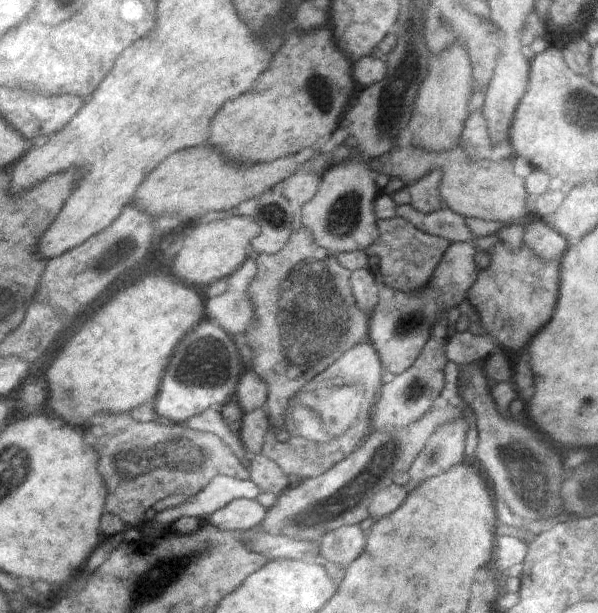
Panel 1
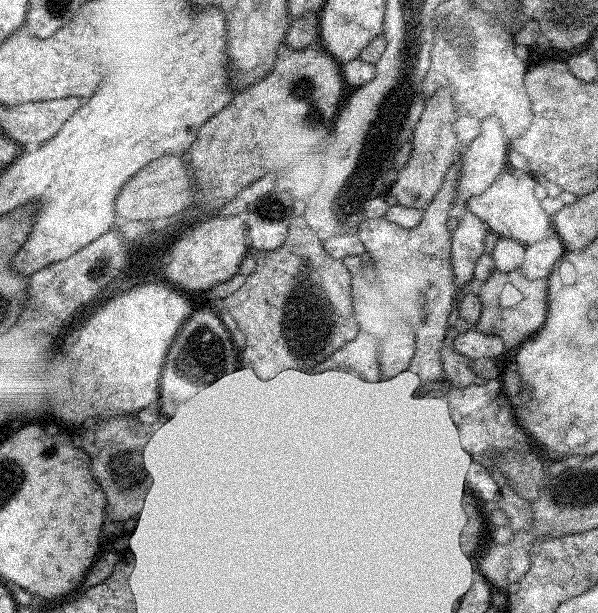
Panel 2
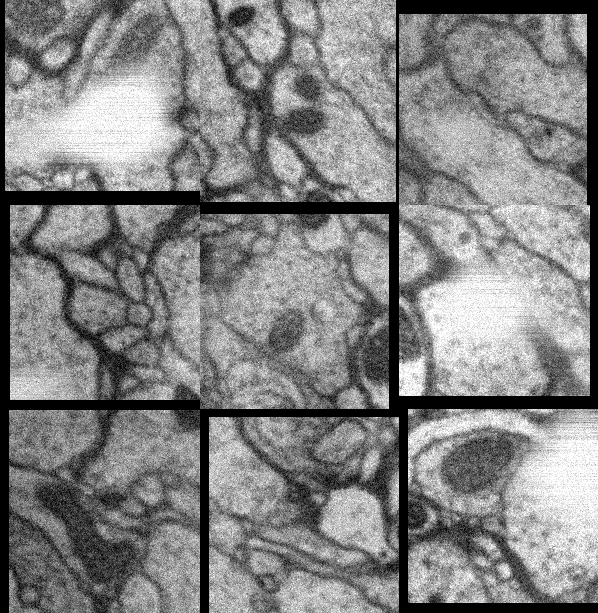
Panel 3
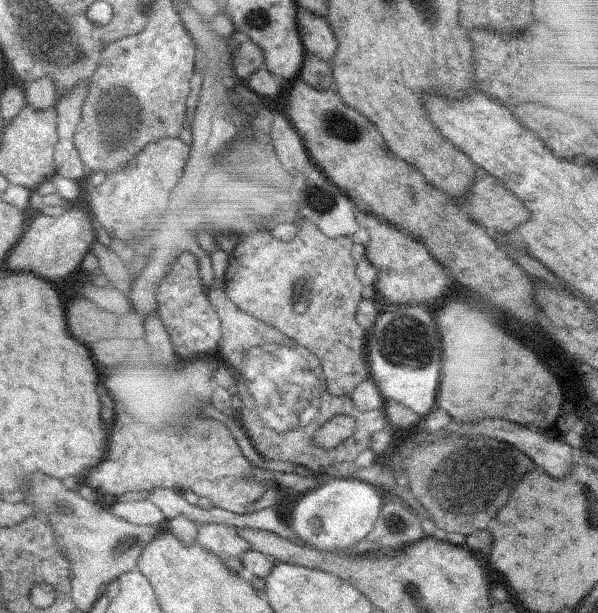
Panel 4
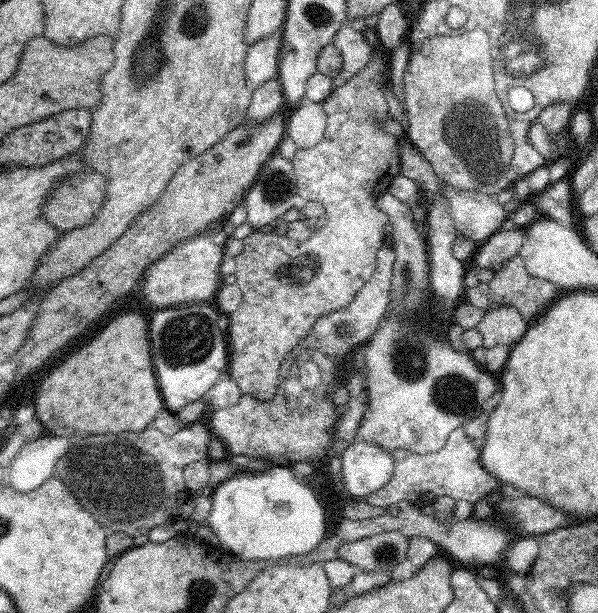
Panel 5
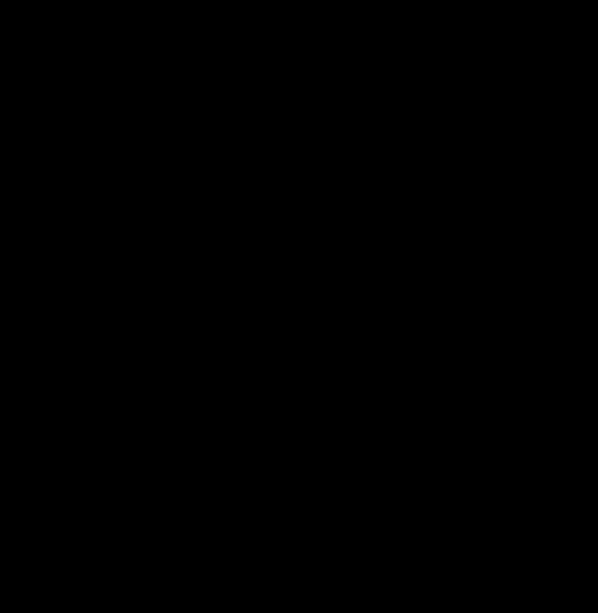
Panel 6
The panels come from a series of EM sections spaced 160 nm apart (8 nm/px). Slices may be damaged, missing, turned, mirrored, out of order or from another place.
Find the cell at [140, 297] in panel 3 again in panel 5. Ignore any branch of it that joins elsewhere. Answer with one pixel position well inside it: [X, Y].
[504, 246]

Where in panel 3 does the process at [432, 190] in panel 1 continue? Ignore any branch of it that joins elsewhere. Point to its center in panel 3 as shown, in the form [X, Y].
[191, 180]

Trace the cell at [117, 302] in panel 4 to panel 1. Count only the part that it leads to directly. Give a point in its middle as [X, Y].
[548, 245]

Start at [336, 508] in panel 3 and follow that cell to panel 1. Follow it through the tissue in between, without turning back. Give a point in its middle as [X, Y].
[244, 515]

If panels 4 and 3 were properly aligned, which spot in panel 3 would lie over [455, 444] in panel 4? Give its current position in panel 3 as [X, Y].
[464, 434]

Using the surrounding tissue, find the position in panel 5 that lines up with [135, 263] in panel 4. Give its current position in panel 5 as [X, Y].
[462, 263]

